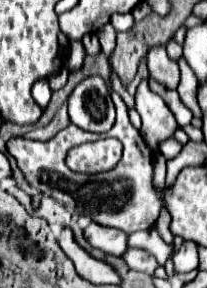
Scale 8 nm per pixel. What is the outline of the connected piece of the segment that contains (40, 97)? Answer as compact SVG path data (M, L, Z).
M39 80L35 86L33 86L33 99L41 108L45 108L52 96L48 80Z

